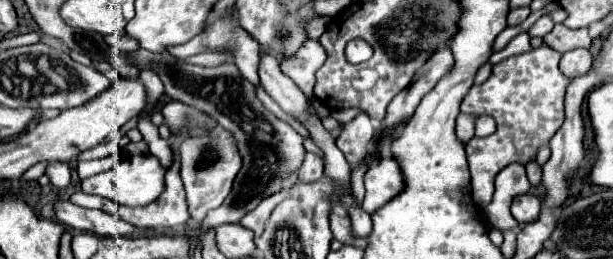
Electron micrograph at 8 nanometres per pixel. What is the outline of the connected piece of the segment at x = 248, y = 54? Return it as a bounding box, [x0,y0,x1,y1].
[167,16,261,86]

